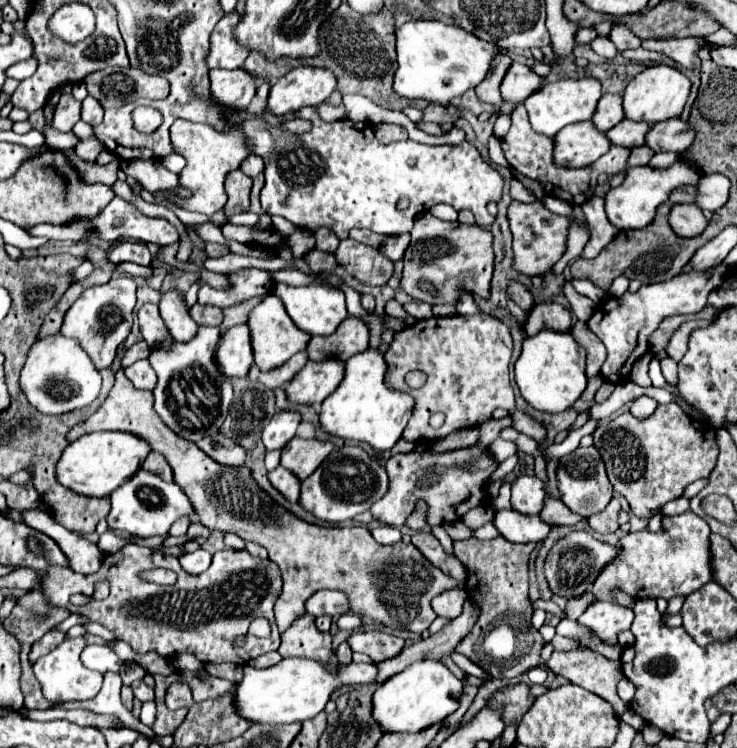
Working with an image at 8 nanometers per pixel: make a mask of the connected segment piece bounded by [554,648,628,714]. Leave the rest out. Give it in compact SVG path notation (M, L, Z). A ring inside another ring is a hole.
M584 648L574 650L574 656L562 654L558 658L560 664L554 664L556 674L598 694L600 698L606 698L616 714L624 714L628 710L628 704L616 694L616 684L624 678L618 660L608 660L602 654Z

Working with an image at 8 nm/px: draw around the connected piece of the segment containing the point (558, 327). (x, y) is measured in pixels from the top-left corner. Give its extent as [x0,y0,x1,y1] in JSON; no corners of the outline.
[524,302,572,336]

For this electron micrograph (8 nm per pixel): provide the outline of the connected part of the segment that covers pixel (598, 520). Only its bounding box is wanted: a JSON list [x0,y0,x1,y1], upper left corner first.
[588,498,622,534]

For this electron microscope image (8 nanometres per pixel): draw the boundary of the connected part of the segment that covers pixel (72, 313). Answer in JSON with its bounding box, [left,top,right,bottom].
[60,278,136,370]

